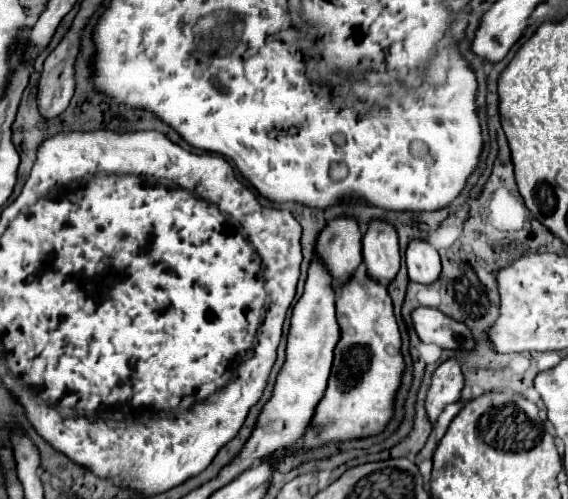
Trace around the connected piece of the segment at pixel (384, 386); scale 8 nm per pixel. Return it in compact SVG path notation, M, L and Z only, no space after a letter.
M362 270L356 272L340 286L336 316L342 338L334 350L334 368L326 396L320 400L314 420L302 436L302 446L322 446L326 442L378 434L394 414L394 396L400 388L404 360L400 352L400 330L386 284L366 276Z

